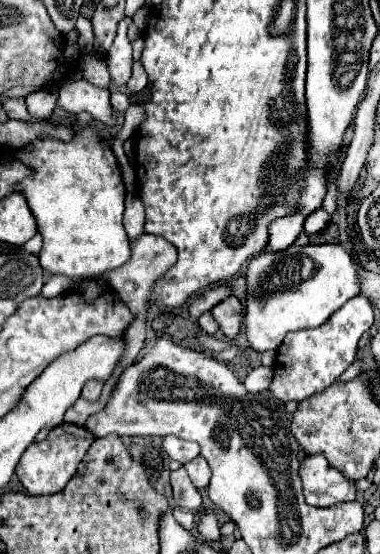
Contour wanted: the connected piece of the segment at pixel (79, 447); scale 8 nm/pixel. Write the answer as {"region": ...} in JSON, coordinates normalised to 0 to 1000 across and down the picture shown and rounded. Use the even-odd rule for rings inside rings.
{"region":[[[163,764],[163,767],[142,771],[116,796],[89,796],[63,814],[63,821],[58,821],[58,829],[53,829],[47,843],[42,843],[42,857],[47,857],[53,872],[68,879],[68,886],[79,894],[142,894],[142,890],[158,890],[174,879],[174,872],[189,865],[189,857],[200,854],[211,832],[221,829],[221,818],[242,803],[242,796],[247,796],[247,785],[237,778],[226,778],[221,771],[179,767],[179,764]],[[184,778],[216,778],[216,782],[195,785]]]}

